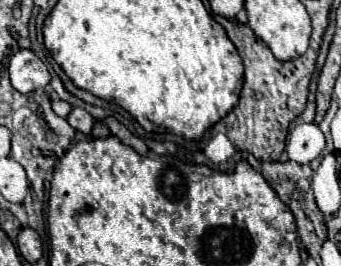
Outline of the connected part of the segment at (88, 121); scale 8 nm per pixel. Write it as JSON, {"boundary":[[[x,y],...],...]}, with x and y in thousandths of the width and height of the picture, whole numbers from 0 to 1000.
{"boundary":[[[211,402],[211,417],[199,425],[194,455],[223,485],[223,492],[240,492],[252,508],[264,508],[264,485],[270,485],[270,462],[276,447],[264,440],[258,417],[246,417],[240,402]]]}

